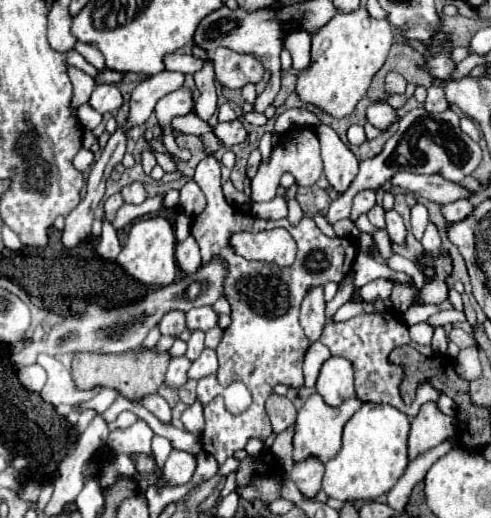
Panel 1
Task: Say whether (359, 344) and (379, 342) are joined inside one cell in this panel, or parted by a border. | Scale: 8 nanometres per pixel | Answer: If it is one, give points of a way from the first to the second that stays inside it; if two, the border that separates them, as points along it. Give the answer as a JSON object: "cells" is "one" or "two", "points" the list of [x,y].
{"cells":"one","points":[[361,349]]}

